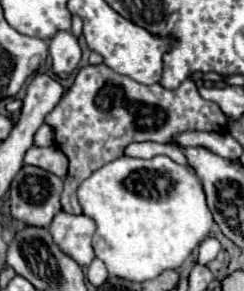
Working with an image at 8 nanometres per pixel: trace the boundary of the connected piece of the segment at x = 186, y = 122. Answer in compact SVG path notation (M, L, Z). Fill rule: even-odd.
M106 64L98 66L84 66L78 74L70 90L62 96L58 106L46 116L46 124L54 132L56 146L68 156L68 174L64 178L64 192L62 192L62 210L68 214L82 214L82 208L76 200L76 190L80 182L84 182L92 172L96 172L102 164L108 164L124 154L124 148L132 142L160 142L172 144L180 132L186 130L204 130L204 132L224 132L228 126L228 116L218 108L216 102L204 100L198 94L198 88L192 78L186 78L176 90L168 90L160 84L138 84L136 80L112 72Z

